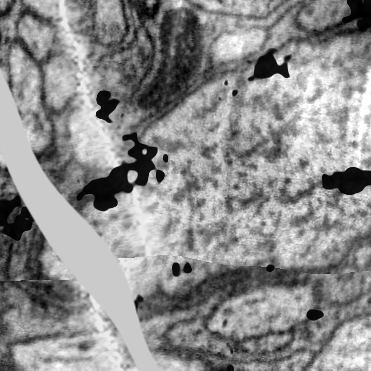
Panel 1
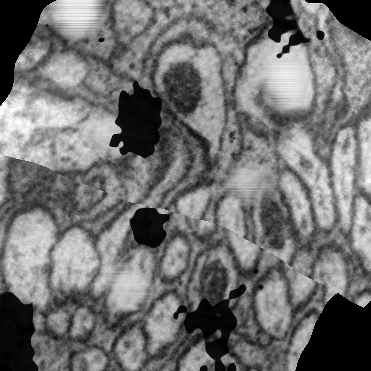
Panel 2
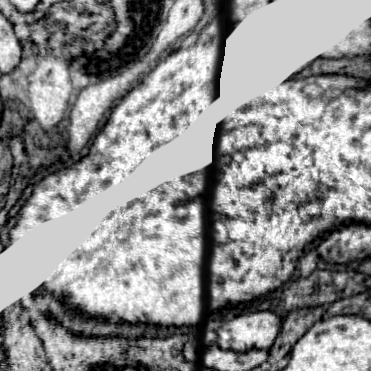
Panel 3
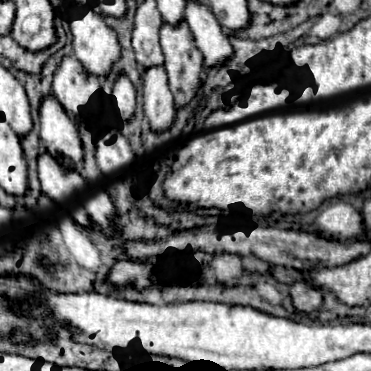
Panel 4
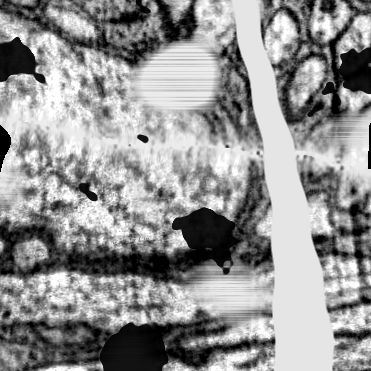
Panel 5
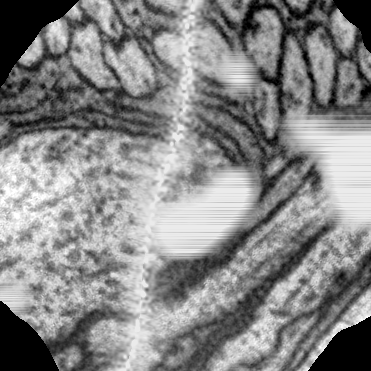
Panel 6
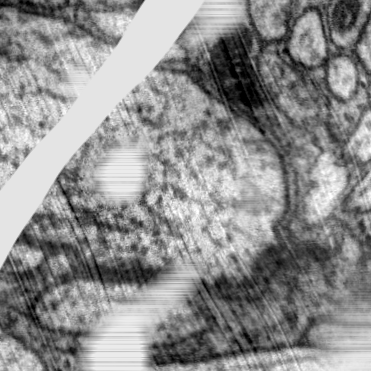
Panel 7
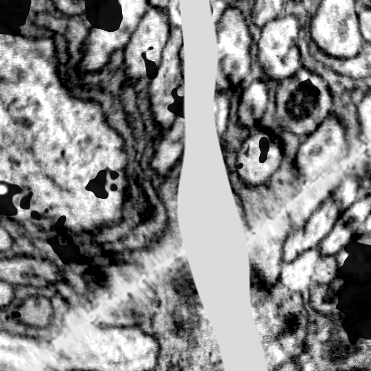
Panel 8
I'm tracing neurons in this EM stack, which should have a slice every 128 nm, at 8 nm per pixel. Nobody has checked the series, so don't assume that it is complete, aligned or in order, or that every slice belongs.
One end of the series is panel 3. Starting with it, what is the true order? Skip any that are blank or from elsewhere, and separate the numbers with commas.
3, 1, 7, 5, 6, 4, 8, 2

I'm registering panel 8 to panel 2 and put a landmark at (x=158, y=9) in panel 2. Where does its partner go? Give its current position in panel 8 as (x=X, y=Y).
(x=46, y=329)

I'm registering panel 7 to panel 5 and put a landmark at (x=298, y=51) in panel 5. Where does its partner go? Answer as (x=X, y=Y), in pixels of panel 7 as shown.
(x=319, y=69)

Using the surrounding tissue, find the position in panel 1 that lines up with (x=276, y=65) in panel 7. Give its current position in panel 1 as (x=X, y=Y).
(x=144, y=56)

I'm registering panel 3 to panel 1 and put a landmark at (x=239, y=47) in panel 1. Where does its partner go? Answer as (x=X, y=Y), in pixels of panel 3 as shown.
(x=202, y=10)

